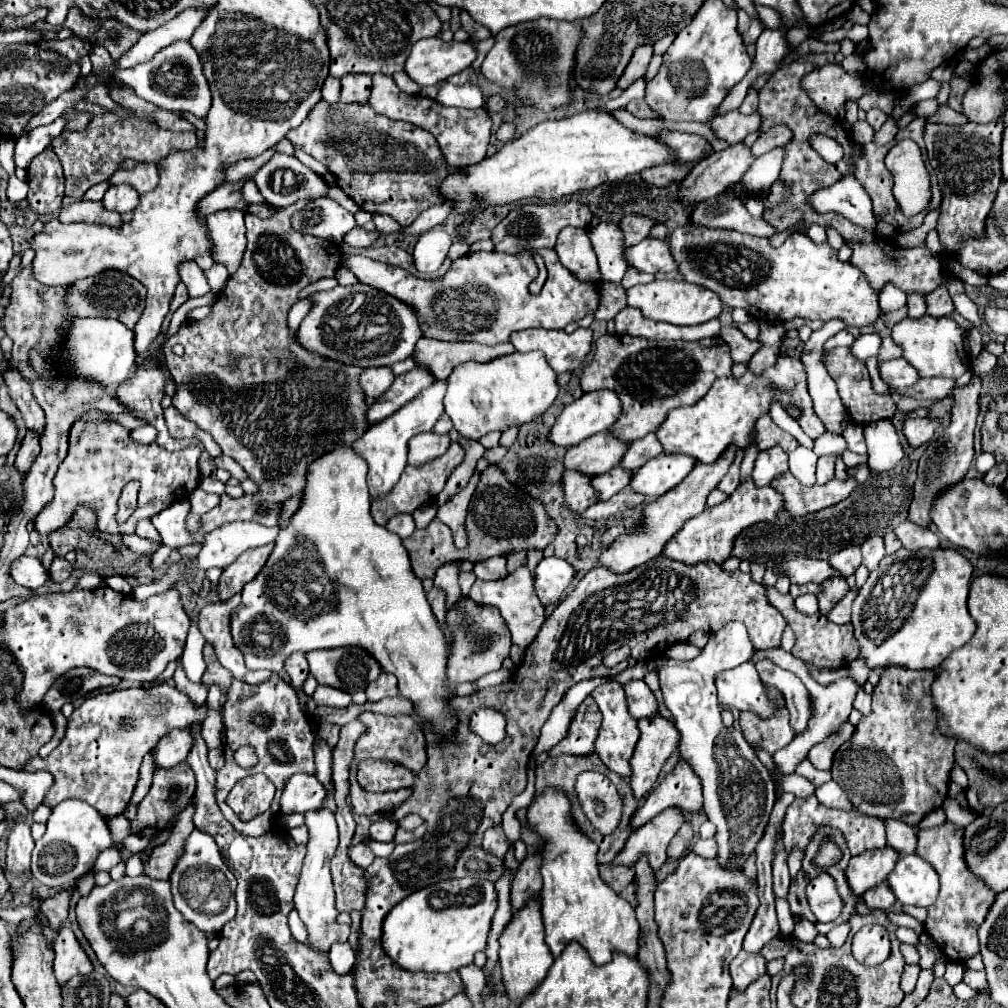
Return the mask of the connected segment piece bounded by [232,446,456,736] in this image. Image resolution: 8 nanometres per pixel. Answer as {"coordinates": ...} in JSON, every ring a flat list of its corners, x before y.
{"coordinates":[[338,446,326,454,322,454,322,458,316,458,308,470,306,470,306,484,302,488,302,506,294,512,294,518,290,518,288,526,284,526,278,534,278,538,274,540,274,550,270,552,270,560,266,560,266,566,260,570,260,574,248,582,242,590,242,604,238,606,238,610,232,614,232,636,234,636,234,644,238,646,238,650,244,654,246,664,250,670,270,670,270,672,278,672,280,676,284,676,284,660,292,654,292,652,310,652,310,650,320,650,320,648,338,648,338,646,362,646,364,650,368,650,382,666,384,672,390,672,398,678,398,690,400,696,406,696,414,702,416,712,422,718,428,718,434,722,434,730,440,736,448,736,456,724,456,720,448,714,446,706,448,702,444,700,444,692,446,692,446,656,448,656,448,648,446,648,446,640,444,640,444,632,438,626,430,604,426,600,426,592,422,588,420,578,412,572,410,568,410,558,408,552,400,540,400,536,388,532,384,526,376,524,372,514,370,514,370,494,368,494,368,486,366,486,366,472,368,466,364,462,364,458,360,458,352,446]]}

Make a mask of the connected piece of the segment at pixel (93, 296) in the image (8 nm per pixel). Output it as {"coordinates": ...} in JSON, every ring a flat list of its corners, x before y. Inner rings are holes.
{"coordinates":[[106,270,106,274,80,278,72,286,66,288,66,310,74,316,96,316,96,318,114,318,126,324,130,330,136,326,138,318,142,316,146,300,146,288,130,278,128,274,122,274,120,270]]}

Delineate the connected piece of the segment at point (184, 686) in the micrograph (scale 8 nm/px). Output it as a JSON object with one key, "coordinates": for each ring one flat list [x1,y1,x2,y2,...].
{"coordinates":[[178,666,178,670,174,672,174,682,176,682,176,688,182,690,182,692,184,692,196,706,204,706,208,688,202,686,202,684,192,684,192,682,186,678,182,666]]}

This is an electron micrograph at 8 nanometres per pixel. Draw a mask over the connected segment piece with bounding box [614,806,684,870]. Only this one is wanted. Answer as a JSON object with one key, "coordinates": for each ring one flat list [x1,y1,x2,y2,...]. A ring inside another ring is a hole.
{"coordinates":[[678,806,662,810,648,824,632,832,618,858,614,858,614,864,634,866,640,860,640,856,646,856,648,864,654,870,662,868,662,864,666,862,666,848,682,824,684,824,684,814]]}

